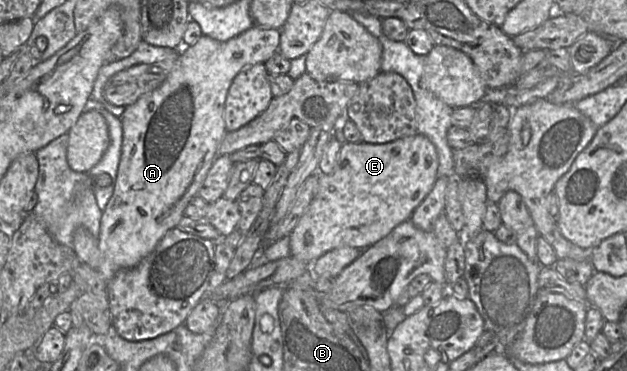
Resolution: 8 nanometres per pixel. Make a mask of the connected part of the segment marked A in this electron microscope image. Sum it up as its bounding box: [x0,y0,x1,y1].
[98,25,280,282]

